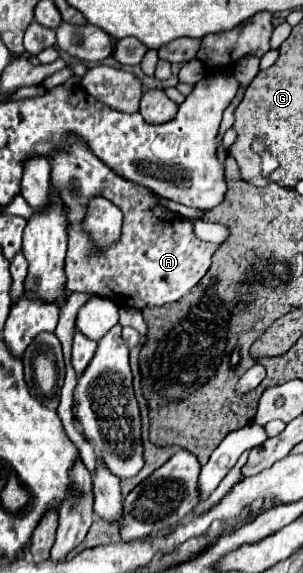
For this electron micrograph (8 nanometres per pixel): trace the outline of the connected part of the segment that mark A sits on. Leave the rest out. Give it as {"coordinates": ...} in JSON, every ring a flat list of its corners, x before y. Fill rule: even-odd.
{"coordinates":[[75,144,51,158,51,184,65,202,69,214,69,248,65,258,67,290,107,296,121,308,163,306,183,298,209,270,217,244,203,242,193,234,193,222,161,206,149,190,113,174,83,144],[95,196,117,204,123,212,121,238,109,248,99,248,83,228,85,208]]}

